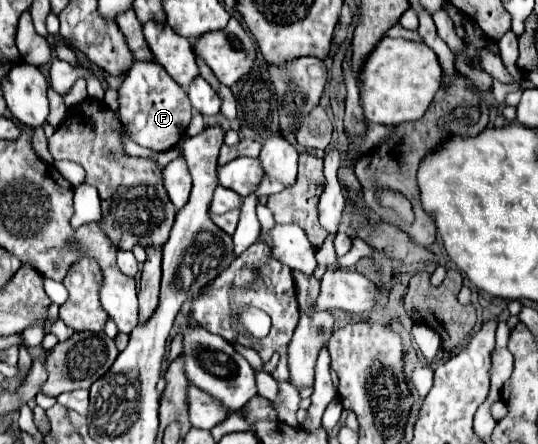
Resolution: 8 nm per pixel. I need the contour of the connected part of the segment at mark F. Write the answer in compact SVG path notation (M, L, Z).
M134 62L128 70L120 90L120 118L124 124L124 132L136 144L150 148L154 152L164 152L174 148L186 130L186 122L192 118L192 106L186 92L170 78L170 74L158 62Z

